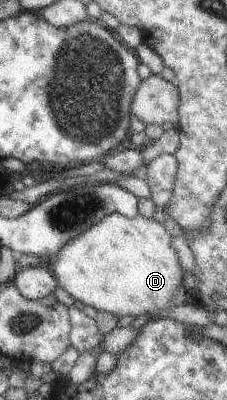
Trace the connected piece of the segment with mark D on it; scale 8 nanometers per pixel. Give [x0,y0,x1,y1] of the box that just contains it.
[49,213,185,318]

